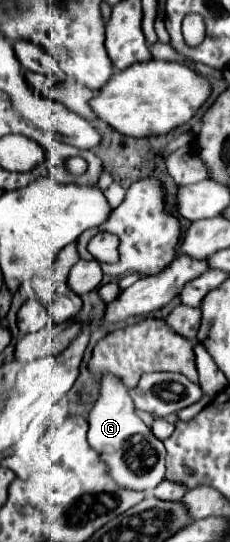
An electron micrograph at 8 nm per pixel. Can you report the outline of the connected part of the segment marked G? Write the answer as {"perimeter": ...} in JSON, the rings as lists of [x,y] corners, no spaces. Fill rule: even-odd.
{"perimeter":[[[103,375],[99,379],[99,399],[89,413],[89,445],[103,459],[107,473],[119,487],[131,491],[151,491],[165,479],[165,445],[159,441],[143,419],[135,413],[135,405],[129,391],[113,375]]]}

